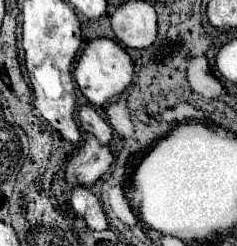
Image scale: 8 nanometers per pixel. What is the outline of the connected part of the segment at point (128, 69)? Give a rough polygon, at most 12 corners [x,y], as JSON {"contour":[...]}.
{"contour":[[110,38],[86,44],[74,66],[94,106],[122,94],[134,76],[126,50]]}

